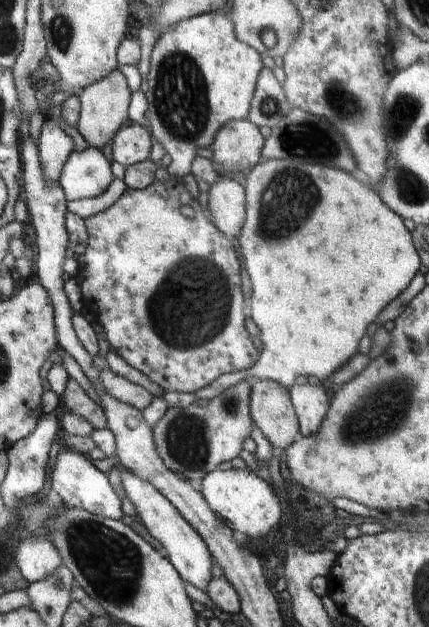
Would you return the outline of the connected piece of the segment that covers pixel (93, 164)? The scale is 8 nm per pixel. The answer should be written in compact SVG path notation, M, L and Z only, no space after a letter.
M98 148L73 151L59 178L59 187L70 201L103 195L115 178L111 163Z

